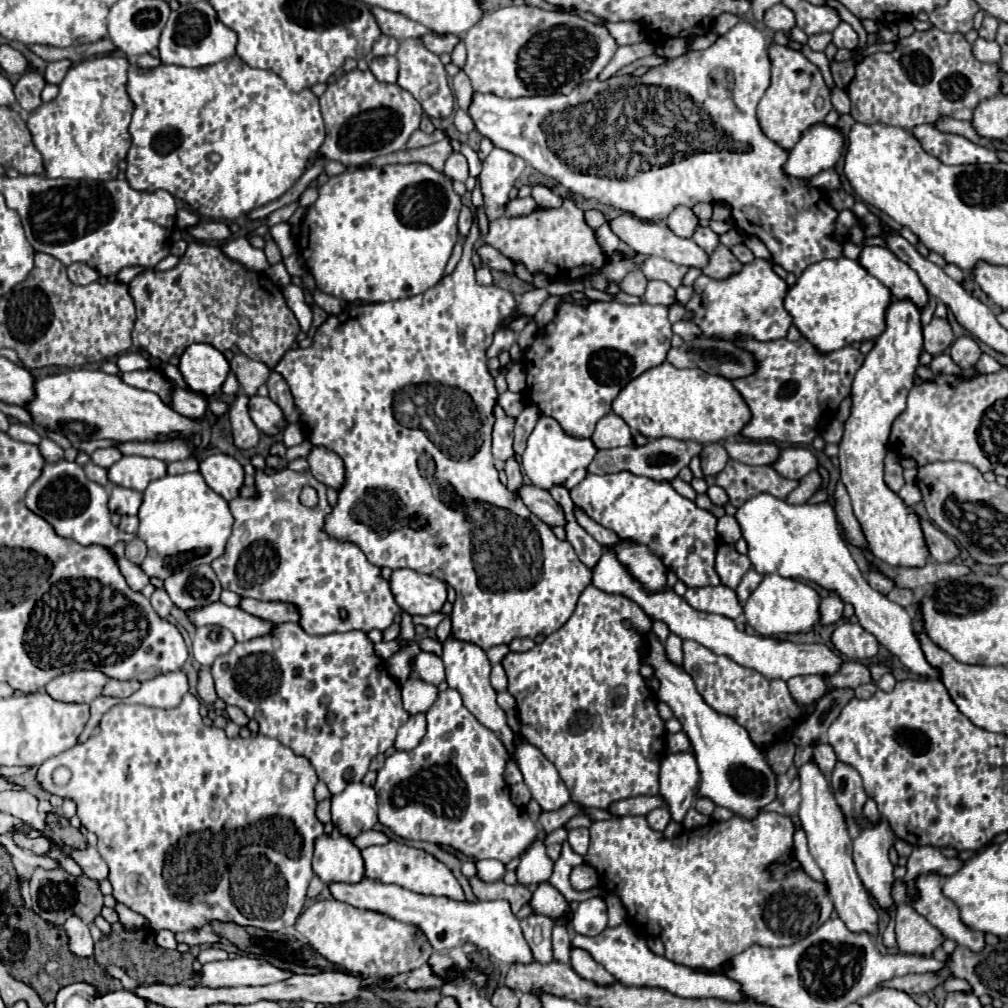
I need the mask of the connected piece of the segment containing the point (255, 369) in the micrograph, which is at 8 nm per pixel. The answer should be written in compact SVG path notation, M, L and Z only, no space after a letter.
M236 353L230 361L230 367L232 367L234 375L238 377L238 381L248 397L256 395L256 389L260 385L264 385L268 381L268 375L270 375L270 369L264 363L254 361L244 353Z

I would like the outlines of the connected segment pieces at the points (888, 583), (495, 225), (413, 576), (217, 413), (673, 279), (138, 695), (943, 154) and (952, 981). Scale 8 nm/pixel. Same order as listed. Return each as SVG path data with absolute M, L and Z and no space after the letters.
M874 569L868 573L868 581L870 581L872 589L880 591L882 595L886 595L886 593L888 593L888 591L894 587L894 579L890 579L890 577L886 577L884 573L874 571Z
M564 199L564 205L560 209L536 209L526 217L498 217L490 221L490 231L484 241L512 261L524 263L530 273L544 271L550 281L572 281L586 277L602 269L608 261L596 243L594 231L584 219L584 211L578 209L572 199Z
M396 569L388 583L398 607L410 615L430 615L446 603L446 583L432 575Z
M197 393L199 396L201 396L207 403L208 408L211 410L213 415L216 417L216 419L220 419L223 415L225 415L230 408L230 405L220 401L215 396L208 397L202 393Z
M648 257L644 263L642 263L642 273L646 275L646 279L660 279L660 281L666 281L670 287L680 287L682 283L682 277L686 275L688 267L684 265L676 265L668 259L658 259L658 257Z
M176 671L144 681L142 687L132 697L126 699L126 703L142 703L150 707L172 709L182 701L186 693L188 693L188 679L182 671Z
M916 125L910 131L926 153L940 159L944 165L974 165L974 163L998 163L994 149L976 145L960 135L940 133L934 125Z
M950 977L950 979L944 983L944 989L946 989L946 991L962 991L962 993L972 993L972 987L968 985L968 981L964 981L964 979L956 979L956 977Z

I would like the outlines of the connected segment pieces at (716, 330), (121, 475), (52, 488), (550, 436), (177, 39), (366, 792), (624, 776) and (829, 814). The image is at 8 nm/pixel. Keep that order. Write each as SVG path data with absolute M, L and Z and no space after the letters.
M754 259L752 263L742 265L742 269L728 279L700 275L692 287L694 293L686 303L686 309L692 311L692 321L696 321L706 337L736 341L746 335L756 341L774 341L786 337L792 325L792 317L788 317L788 311L784 309L784 293L788 293L788 285L764 259Z
M128 455L108 467L108 481L126 489L144 491L150 481L166 475L166 463L158 459Z
M58 461L56 465L44 465L42 475L32 483L26 493L26 507L36 513L38 517L46 519L56 535L72 539L80 545L100 545L112 547L116 541L132 541L136 535L128 535L110 523L110 510L108 508L108 489L88 481L84 469L70 461Z
M540 417L534 431L528 437L528 445L526 451L522 453L522 467L524 473L528 475L528 479L542 489L550 489L554 485L562 485L566 489L576 487L584 477L586 477L586 467L592 461L592 457L596 455L596 447L590 439L574 439L568 437L562 429L560 423L552 417Z
M198 1L192 5L180 5L180 9L172 11L168 23L160 37L160 61L166 65L180 65L180 67L206 67L228 57L236 55L236 33L220 25L216 11L206 3Z
M364 783L346 785L342 793L332 795L332 825L340 835L354 839L376 825L376 809L378 797L374 787Z
M588 585L582 591L572 617L556 633L548 635L542 643L538 643L534 649L526 651L526 653L508 653L502 661L502 667L506 669L506 675L508 675L508 693L514 695L516 703L518 703L518 713L520 713L520 723L522 723L524 737L532 745L536 745L546 755L546 759L558 769L564 785L570 791L572 801L576 801L578 805L606 809L612 801L638 797L638 795L658 795L658 771L660 771L660 761L666 753L664 751L666 727L664 727L664 721L658 715L652 691L646 687L644 679L638 673L640 671L640 649L644 645L642 637L644 637L646 631L650 631L650 627L652 627L650 617L632 599L628 599L624 595L610 595L610 593L604 593L604 591L596 589L594 585Z
M808 761L806 765L800 767L800 795L802 795L802 805L800 805L800 823L802 829L808 837L808 849L818 863L818 867L824 873L826 885L830 899L834 903L834 909L838 917L846 923L846 927L854 933L870 933L874 935L878 931L876 921L878 921L878 911L870 903L870 895L864 889L852 861L852 839L848 835L848 829L844 825L844 815L840 813L840 807L836 805L836 799L832 797L832 791L828 789L826 777L820 773L820 769Z

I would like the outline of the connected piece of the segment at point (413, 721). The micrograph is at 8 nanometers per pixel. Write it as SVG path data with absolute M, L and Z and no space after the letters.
M422 713L410 717L398 729L398 735L396 735L396 741L394 741L394 749L410 751L410 749L414 749L420 743L420 737L424 737L424 715Z

